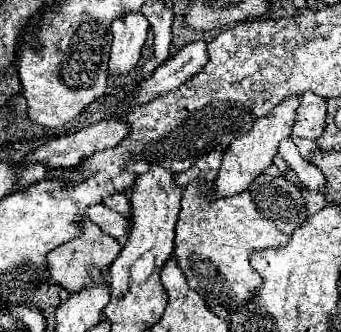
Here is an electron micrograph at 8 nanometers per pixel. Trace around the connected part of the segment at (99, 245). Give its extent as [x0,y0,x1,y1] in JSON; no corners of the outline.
[49,220,121,292]

